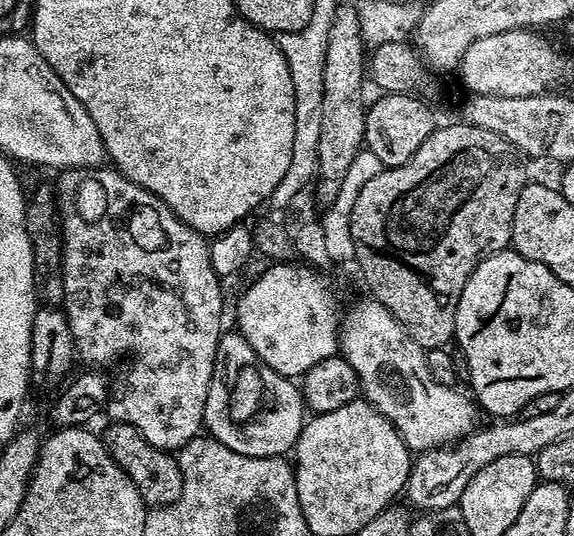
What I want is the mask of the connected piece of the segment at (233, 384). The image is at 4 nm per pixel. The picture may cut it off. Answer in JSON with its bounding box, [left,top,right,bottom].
[203,331,306,457]

